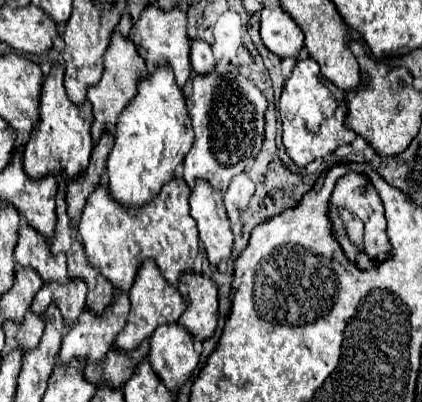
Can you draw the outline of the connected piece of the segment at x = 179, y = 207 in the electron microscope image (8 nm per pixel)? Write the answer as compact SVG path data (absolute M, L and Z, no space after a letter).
M172 178L152 202L140 208L126 208L110 196L106 184L98 184L88 196L78 222L78 232L90 264L98 268L114 288L126 292L130 290L140 264L146 258L154 258L164 278L170 284L178 284L180 274L194 268L194 258L200 246L196 220L190 216L188 196L190 186L182 178Z

